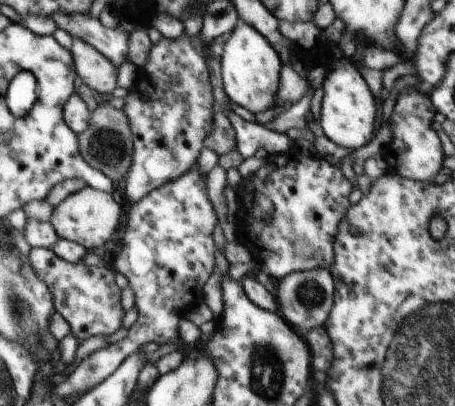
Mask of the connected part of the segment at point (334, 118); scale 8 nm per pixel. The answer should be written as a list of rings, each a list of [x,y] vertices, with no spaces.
[[[342,58],[327,67],[323,82],[322,111],[318,123],[324,135],[334,144],[352,151],[363,148],[375,138],[379,127],[379,112],[375,98],[360,70],[348,58]]]

